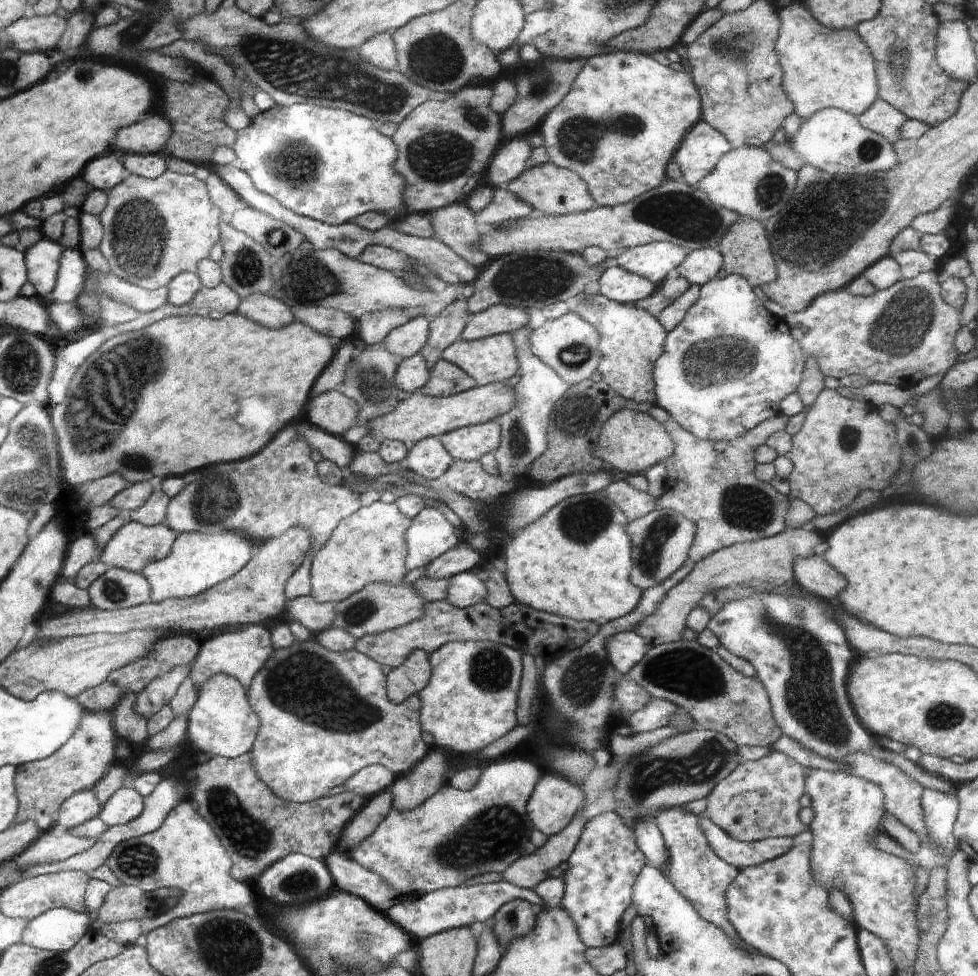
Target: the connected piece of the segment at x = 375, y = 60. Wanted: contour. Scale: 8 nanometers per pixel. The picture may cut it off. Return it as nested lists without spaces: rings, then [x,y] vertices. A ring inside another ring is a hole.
[[[392,30],[384,31],[366,40],[357,48],[359,55],[378,68],[394,70],[397,66],[397,45],[392,33]]]

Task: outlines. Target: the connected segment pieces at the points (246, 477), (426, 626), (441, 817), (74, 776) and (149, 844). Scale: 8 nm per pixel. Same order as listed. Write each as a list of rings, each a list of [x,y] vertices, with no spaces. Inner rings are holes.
[[[295,426],[286,428],[281,434],[282,436],[272,440],[274,444],[270,444],[266,452],[258,452],[258,456],[252,456],[250,460],[240,460],[230,464],[218,463],[200,470],[204,478],[186,485],[170,499],[165,522],[179,533],[210,533],[224,529],[240,531],[249,539],[260,541],[261,544],[268,539],[276,539],[277,536],[284,535],[294,527],[307,528],[312,536],[310,552],[305,556],[300,570],[288,580],[288,586],[285,587],[285,596],[288,601],[291,601],[308,596],[312,592],[312,564],[313,556],[316,554],[314,548],[320,550],[322,544],[325,545],[328,542],[338,523],[356,512],[361,505],[360,494],[353,493],[340,485],[327,485],[320,474],[316,474],[316,464],[310,458],[311,446],[301,437]]]
[[[436,600],[427,602],[425,615],[412,623],[382,631],[380,635],[361,636],[355,642],[355,649],[373,657],[378,664],[388,669],[400,666],[400,663],[404,663],[408,656],[418,649],[433,653],[446,643],[456,641],[492,641],[517,648],[518,652],[527,652],[533,657],[541,654],[545,661],[551,662],[564,652],[587,643],[597,633],[600,623],[560,618],[518,602],[497,608],[484,600],[472,607],[461,609],[446,600]]]
[[[520,755],[517,759],[490,763],[483,770],[477,785],[470,790],[461,791],[446,783],[418,807],[391,810],[372,835],[348,852],[360,866],[379,874],[393,891],[407,899],[421,897],[444,887],[464,886],[466,880],[486,872],[503,873],[529,850],[534,828],[527,813],[528,800],[538,782],[540,770],[536,764],[528,762],[528,756]]]
[[[114,708],[97,713],[86,712],[76,735],[60,750],[45,759],[18,765],[15,774],[15,791],[18,810],[10,827],[24,821],[36,823],[41,834],[54,831],[61,804],[72,794],[92,789],[107,773],[115,761],[116,730],[114,729]]]
[[[184,798],[178,801],[178,804],[166,815],[162,826],[156,832],[148,834],[148,838],[146,835],[132,837],[114,848],[106,863],[122,884],[136,885],[145,892],[156,889],[163,894],[172,892],[179,899],[170,910],[153,917],[108,922],[108,924],[96,919],[94,921],[96,933],[116,943],[126,945],[135,943],[141,934],[147,934],[151,930],[164,926],[175,918],[189,917],[208,911],[235,909],[240,904],[255,902],[252,889],[248,884],[230,876],[231,858],[212,828],[204,820]]]

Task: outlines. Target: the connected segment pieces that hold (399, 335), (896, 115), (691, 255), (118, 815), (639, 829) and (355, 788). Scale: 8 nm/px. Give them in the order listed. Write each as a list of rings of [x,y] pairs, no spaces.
[[[426,316],[416,317],[390,331],[383,340],[386,343],[386,350],[395,352],[404,359],[421,352],[429,338],[429,321]]]
[[[878,97],[862,116],[857,116],[858,122],[868,130],[883,136],[890,144],[900,136],[900,126],[905,124],[907,116],[896,110],[891,104]]]
[[[716,246],[689,251],[686,258],[676,268],[691,285],[702,286],[710,282],[723,265],[723,258]]]
[[[128,784],[114,792],[101,808],[99,817],[107,827],[123,825],[145,810],[144,797]]]
[[[642,817],[632,827],[638,846],[647,856],[647,864],[662,872],[667,863],[667,852],[655,817]]]
[[[368,766],[368,768],[356,772],[352,778],[348,778],[344,786],[347,791],[356,793],[367,801],[378,793],[389,790],[394,783],[394,774],[388,768]]]

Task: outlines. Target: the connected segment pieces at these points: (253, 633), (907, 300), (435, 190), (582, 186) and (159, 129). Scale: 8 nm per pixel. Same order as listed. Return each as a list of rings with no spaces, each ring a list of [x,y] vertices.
[[[246,625],[242,630],[232,630],[232,632],[222,632],[210,640],[204,640],[200,645],[199,653],[191,665],[189,672],[193,683],[200,690],[202,684],[215,674],[229,674],[234,676],[245,691],[250,688],[257,672],[268,662],[268,658],[273,654],[273,643],[271,640],[272,632],[262,625]]]
[[[924,271],[911,279],[900,279],[896,281],[892,286],[885,289],[876,289],[873,293],[866,296],[853,295],[848,289],[840,289],[837,291],[828,291],[816,297],[809,305],[799,313],[793,313],[787,317],[787,320],[792,323],[800,323],[801,326],[806,326],[808,332],[802,336],[796,345],[798,348],[802,348],[804,356],[815,356],[820,370],[825,377],[834,377],[837,379],[843,376],[854,376],[854,374],[862,374],[866,378],[870,379],[872,383],[886,383],[897,386],[898,388],[912,389],[924,378],[934,376],[934,374],[945,373],[950,367],[952,367],[956,360],[958,360],[959,352],[954,346],[955,336],[960,330],[960,321],[958,321],[959,311],[954,307],[951,307],[941,295],[941,283],[940,275],[936,271]]]
[[[472,84],[461,88],[445,101],[428,101],[417,107],[402,123],[397,125],[392,140],[398,148],[396,170],[406,180],[404,210],[406,213],[427,214],[456,202],[464,184],[474,176],[482,174],[488,166],[490,156],[502,142],[503,126],[500,115],[493,111],[490,104],[492,86]]]
[[[550,162],[537,164],[525,169],[504,188],[516,193],[526,204],[539,210],[540,215],[572,215],[583,213],[597,207],[588,185],[581,176],[570,169],[559,167]]]
[[[157,112],[146,117],[146,120],[131,124],[118,132],[116,146],[118,150],[128,153],[158,153],[166,142],[172,139],[172,124],[168,116]]]

